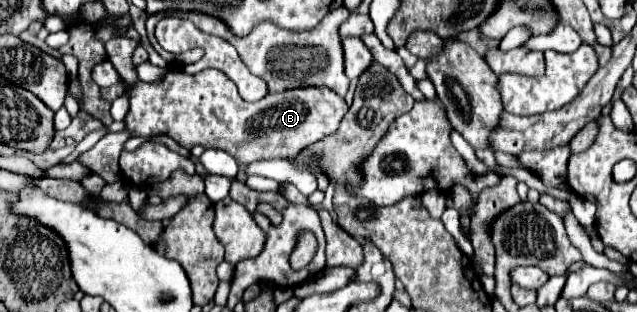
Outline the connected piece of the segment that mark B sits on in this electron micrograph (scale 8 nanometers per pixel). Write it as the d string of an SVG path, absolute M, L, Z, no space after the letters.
M101 61L91 71L93 81L99 87L110 87L111 85L125 85L125 95L129 97L129 111L125 115L125 129L135 137L149 137L149 135L169 135L183 147L195 147L201 145L205 149L223 149L231 157L235 157L239 163L247 165L253 161L263 159L293 159L303 147L323 139L325 135L335 133L335 127L339 127L341 119L349 111L349 105L343 97L333 93L327 87L303 87L303 89L289 89L275 95L265 95L263 99L249 103L243 101L237 93L237 87L225 77L221 71L215 69L203 69L201 73L187 75L183 71L169 71L163 75L163 79L145 83L137 81L135 85L129 85L111 61Z

